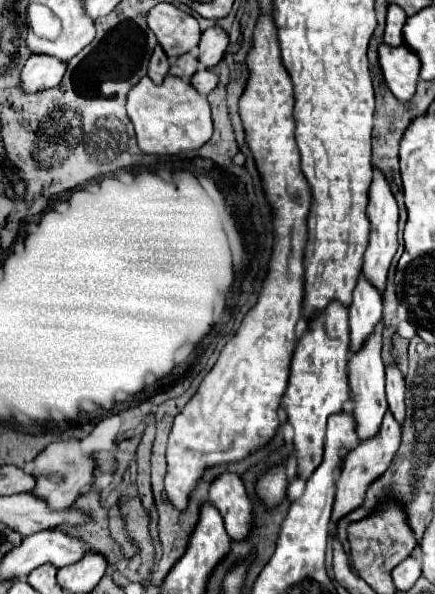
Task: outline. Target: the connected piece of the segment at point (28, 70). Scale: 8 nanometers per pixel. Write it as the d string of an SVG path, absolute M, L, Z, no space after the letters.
M31 55L21 71L21 87L29 93L57 87L65 75L67 63L51 55Z

